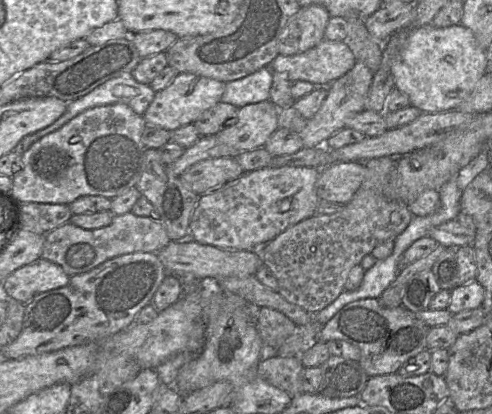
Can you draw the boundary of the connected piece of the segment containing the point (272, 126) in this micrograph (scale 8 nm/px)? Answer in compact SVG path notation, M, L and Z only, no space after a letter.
M266 100L239 108L236 118L215 136L220 143L242 153L264 147L278 128L278 107Z

